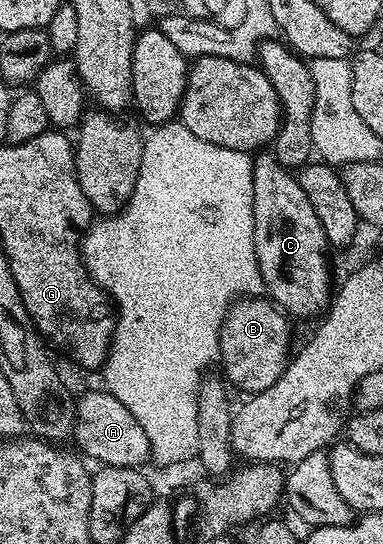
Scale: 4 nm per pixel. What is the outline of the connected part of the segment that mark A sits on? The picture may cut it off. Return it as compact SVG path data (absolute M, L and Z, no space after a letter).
M105 388L90 390L83 398L77 399L72 438L78 441L77 449L87 459L95 458L98 464L116 468L142 468L145 462L151 461L150 441L148 436L144 436L144 428L140 428L136 416L132 416L132 412L128 412L128 408L124 408L124 404L120 404L120 400L116 400L116 396L112 396Z

